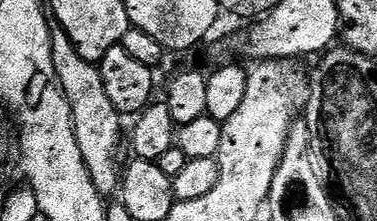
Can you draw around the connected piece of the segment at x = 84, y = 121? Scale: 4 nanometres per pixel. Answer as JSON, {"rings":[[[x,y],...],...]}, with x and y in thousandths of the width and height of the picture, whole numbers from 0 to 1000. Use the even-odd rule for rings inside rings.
{"rings":[[[141,77],[130,81],[130,149],[138,181],[141,294],[194,520],[194,584],[215,706],[223,710],[223,738],[257,864],[286,891],[297,869],[305,878],[318,846],[318,756],[308,747],[305,683],[318,638],[324,525],[279,416],[263,299],[212,258],[191,204],[188,172],[170,149],[167,122]]]}

